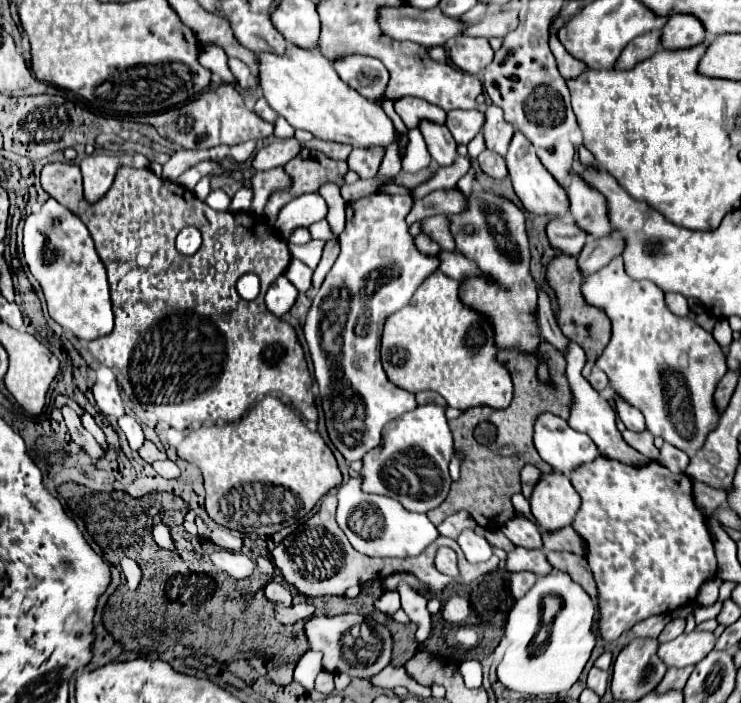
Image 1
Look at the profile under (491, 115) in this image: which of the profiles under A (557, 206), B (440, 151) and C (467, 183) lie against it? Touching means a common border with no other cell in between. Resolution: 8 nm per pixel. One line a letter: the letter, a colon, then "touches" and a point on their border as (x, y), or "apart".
A: touches (509, 143)
B: apart
C: apart

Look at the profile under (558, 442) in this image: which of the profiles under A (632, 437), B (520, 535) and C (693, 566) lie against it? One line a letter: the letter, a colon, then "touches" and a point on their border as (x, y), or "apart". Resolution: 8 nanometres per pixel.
A: apart
B: apart
C: touches (583, 463)

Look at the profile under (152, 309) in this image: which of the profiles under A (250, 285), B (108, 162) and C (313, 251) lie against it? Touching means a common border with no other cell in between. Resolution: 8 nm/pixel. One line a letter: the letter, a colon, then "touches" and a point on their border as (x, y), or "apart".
A: touches (258, 286)
B: touches (110, 185)
C: touches (289, 249)

